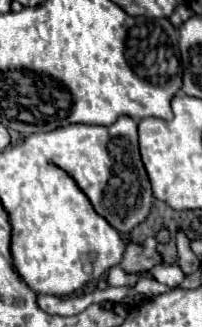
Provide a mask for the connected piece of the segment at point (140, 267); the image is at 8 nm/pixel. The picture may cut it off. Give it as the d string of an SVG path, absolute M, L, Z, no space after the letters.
M162 229L153 237L149 237L143 243L133 243L127 239L127 247L123 253L123 259L119 263L119 267L127 273L149 273L155 265L159 265L163 259L159 255L156 247L158 243L167 243L169 241L169 232L167 229Z

